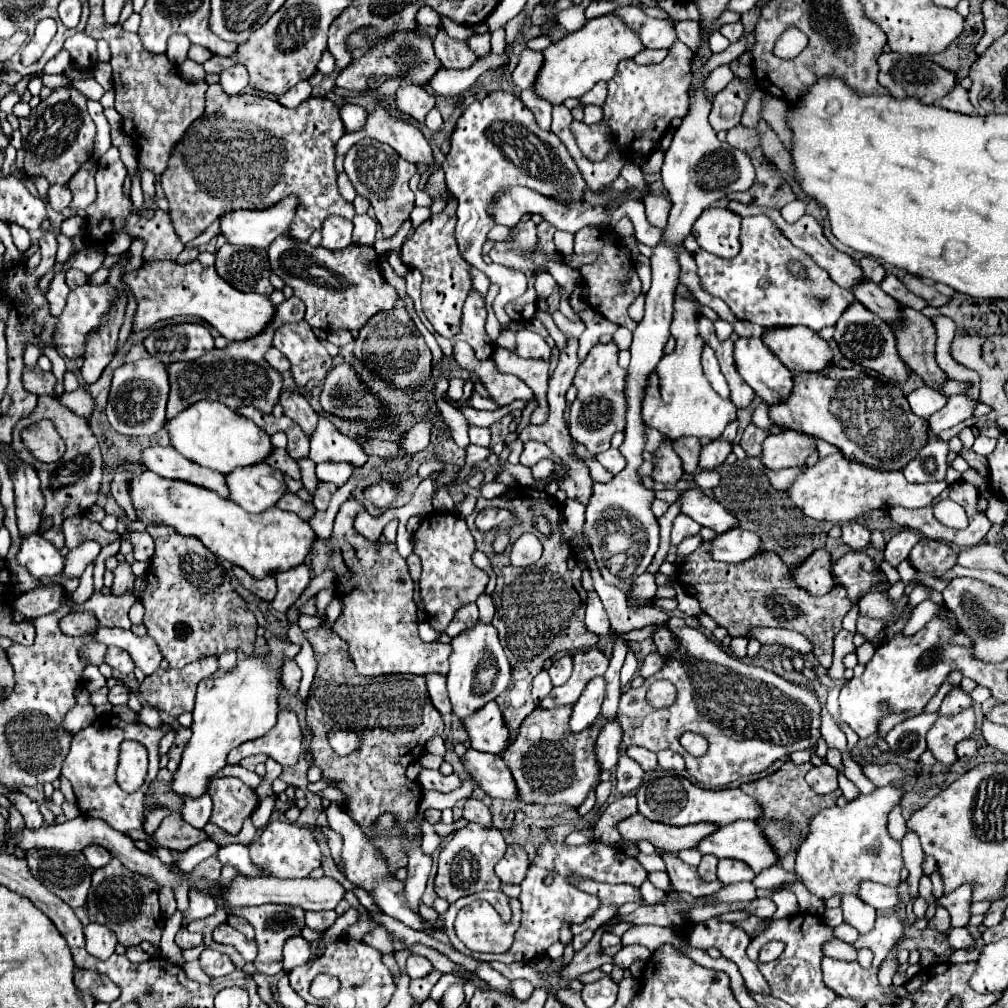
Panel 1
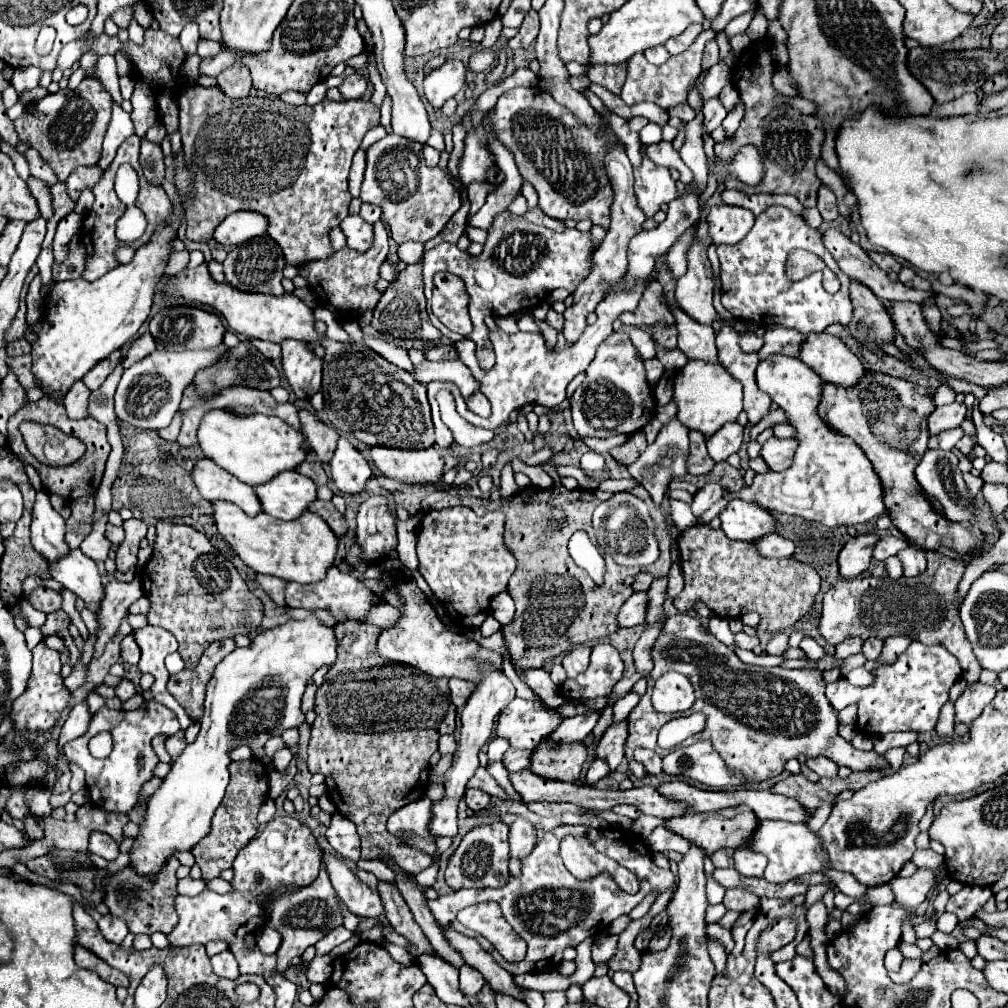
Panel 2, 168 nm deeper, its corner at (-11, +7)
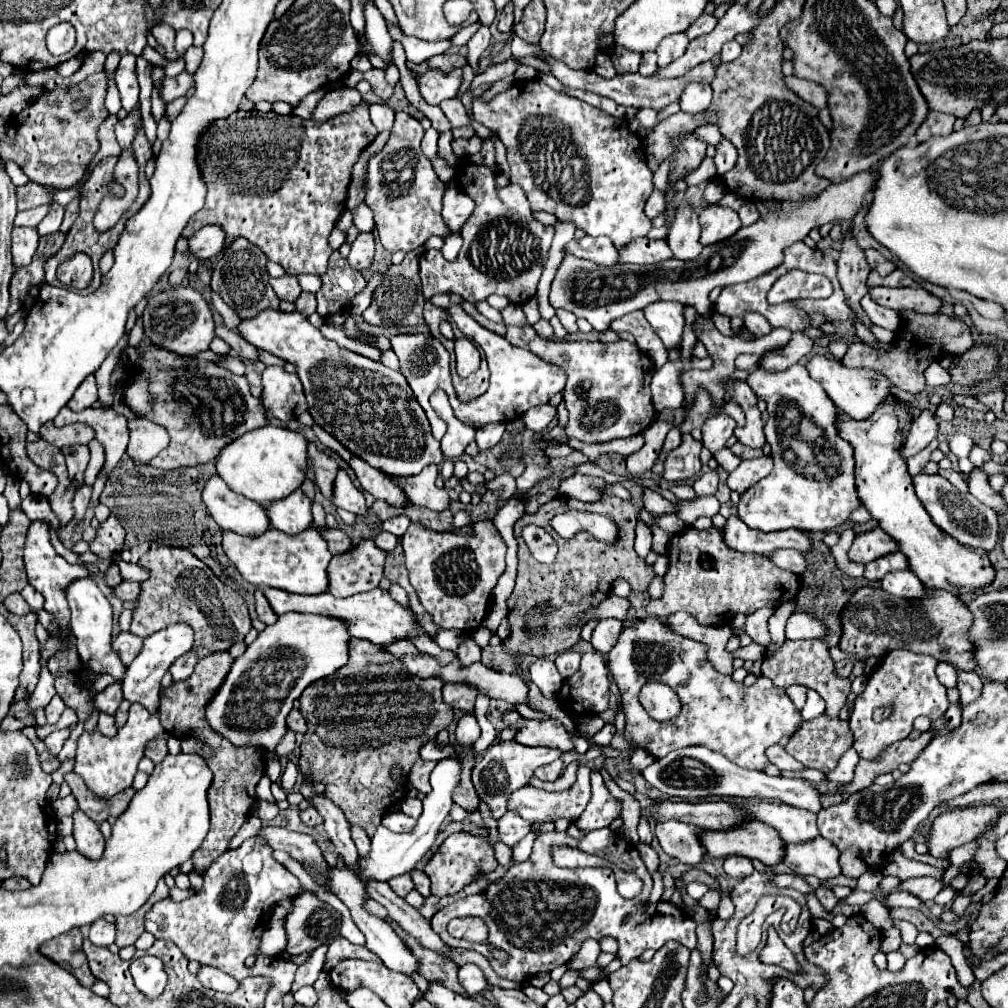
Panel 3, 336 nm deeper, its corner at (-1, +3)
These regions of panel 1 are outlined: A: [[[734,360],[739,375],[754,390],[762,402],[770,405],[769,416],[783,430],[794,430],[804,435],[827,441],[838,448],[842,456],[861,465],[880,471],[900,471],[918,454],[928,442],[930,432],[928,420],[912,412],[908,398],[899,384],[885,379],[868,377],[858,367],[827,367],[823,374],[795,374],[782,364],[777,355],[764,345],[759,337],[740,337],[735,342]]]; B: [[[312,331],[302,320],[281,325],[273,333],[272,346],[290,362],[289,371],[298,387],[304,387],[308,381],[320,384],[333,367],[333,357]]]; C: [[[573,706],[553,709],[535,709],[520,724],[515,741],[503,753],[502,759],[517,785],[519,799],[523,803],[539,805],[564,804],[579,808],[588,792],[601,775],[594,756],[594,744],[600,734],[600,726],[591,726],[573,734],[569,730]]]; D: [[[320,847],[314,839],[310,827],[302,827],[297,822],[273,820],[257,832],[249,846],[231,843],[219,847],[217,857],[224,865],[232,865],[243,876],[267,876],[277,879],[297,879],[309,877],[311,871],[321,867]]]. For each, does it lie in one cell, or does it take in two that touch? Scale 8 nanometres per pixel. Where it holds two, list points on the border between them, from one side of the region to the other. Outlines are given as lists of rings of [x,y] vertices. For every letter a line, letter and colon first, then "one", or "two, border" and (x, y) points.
A: two, border (795, 374), (790, 394), (782, 403), (770, 406)
B: one
C: one
D: two, border (249, 846), (249, 858), (262, 871), (263, 875)

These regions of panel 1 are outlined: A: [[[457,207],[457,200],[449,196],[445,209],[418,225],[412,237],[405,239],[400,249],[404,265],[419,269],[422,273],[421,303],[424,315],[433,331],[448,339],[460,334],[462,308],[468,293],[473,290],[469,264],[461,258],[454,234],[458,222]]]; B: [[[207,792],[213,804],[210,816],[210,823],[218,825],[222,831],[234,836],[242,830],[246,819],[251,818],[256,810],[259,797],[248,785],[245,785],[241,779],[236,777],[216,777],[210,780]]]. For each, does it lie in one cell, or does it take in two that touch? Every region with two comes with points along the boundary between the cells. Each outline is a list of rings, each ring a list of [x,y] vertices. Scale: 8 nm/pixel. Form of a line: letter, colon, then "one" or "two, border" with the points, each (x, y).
A: one
B: one

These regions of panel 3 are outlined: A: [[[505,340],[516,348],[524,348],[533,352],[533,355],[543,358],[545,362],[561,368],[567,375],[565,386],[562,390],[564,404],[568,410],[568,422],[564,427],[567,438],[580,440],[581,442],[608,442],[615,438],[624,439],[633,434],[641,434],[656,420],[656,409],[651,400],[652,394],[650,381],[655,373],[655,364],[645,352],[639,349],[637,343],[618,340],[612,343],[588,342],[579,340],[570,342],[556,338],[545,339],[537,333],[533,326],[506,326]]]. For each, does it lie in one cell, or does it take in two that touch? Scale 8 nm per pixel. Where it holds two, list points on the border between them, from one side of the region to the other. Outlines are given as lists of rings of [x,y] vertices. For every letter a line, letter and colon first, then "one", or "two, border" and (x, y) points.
A: one

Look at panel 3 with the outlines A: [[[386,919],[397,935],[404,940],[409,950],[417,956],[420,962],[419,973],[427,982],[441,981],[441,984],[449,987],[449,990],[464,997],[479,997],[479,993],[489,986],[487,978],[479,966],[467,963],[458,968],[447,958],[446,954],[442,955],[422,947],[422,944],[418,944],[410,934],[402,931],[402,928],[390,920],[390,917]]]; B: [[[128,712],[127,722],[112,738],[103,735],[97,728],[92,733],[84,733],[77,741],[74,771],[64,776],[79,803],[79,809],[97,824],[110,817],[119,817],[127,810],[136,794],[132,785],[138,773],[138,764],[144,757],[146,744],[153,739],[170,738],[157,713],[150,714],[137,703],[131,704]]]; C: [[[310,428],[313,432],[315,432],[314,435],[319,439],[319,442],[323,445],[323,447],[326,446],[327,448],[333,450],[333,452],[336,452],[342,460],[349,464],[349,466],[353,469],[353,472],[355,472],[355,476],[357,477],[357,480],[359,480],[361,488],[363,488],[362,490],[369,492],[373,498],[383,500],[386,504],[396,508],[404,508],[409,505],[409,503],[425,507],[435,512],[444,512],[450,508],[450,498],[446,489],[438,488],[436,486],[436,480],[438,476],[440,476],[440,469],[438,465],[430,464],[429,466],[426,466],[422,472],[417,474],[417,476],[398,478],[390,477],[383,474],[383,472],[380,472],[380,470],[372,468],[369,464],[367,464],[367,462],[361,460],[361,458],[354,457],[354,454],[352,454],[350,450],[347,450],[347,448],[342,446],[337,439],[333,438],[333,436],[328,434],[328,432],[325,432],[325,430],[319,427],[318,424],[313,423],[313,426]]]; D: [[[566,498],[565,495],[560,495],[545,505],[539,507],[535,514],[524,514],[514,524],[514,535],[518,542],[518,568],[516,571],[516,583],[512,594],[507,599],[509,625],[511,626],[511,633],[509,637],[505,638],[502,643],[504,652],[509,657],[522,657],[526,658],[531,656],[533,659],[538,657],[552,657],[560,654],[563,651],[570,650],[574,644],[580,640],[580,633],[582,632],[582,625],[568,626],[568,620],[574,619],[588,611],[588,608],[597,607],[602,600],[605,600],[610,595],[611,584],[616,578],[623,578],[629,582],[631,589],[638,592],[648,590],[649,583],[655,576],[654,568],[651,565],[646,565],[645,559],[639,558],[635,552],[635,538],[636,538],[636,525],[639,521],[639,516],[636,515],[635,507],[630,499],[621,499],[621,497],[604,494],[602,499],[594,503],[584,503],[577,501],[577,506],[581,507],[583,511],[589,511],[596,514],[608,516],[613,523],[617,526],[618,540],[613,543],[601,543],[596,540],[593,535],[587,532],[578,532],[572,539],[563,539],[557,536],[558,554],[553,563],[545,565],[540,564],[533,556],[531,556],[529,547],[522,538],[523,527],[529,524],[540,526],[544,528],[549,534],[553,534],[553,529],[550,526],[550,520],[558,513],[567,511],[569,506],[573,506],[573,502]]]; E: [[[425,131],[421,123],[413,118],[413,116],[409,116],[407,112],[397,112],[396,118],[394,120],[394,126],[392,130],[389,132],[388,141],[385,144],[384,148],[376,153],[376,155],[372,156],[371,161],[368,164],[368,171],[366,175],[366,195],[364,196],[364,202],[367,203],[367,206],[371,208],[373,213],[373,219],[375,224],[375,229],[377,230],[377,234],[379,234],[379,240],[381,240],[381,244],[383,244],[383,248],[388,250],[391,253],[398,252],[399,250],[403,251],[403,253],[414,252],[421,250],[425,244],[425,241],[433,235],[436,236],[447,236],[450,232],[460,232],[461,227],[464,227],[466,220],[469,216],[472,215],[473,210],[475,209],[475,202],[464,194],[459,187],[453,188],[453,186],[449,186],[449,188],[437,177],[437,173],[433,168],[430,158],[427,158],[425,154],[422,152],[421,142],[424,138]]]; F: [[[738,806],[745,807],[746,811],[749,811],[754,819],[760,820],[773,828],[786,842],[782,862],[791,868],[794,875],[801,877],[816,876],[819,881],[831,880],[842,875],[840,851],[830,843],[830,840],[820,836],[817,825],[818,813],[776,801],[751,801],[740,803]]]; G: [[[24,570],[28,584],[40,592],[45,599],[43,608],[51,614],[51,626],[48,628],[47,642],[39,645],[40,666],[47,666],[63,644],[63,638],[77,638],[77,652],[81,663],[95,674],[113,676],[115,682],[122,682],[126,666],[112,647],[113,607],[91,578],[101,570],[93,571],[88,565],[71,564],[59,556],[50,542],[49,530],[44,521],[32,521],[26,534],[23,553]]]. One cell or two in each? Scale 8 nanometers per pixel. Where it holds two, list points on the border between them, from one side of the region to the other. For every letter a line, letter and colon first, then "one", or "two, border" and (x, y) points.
A: two, border (458, 968), (457, 981), (470, 996)
B: two, border (73, 771), (89, 790), (102, 798), (110, 798), (126, 787), (131, 787)
C: two, border (392, 477), (401, 490), (410, 502)
D: one
E: two, border (446, 186), (441, 198), (440, 218), (451, 231)
F: two, border (819, 835), (798, 843), (786, 844)
G: two, border (90, 579), (77, 578), (65, 589), (70, 611), (70, 628), (74, 635)

